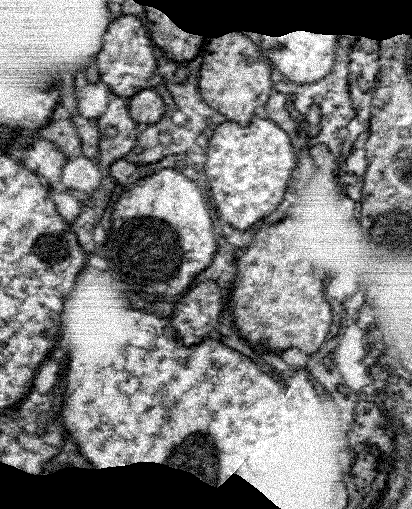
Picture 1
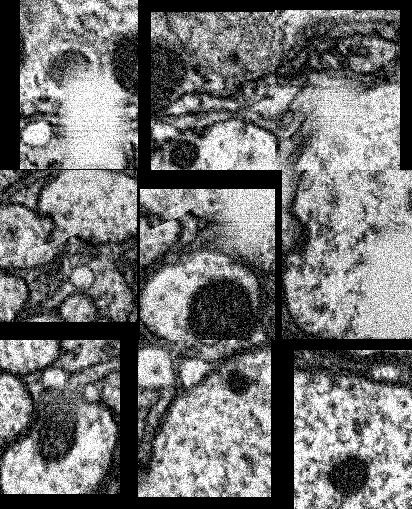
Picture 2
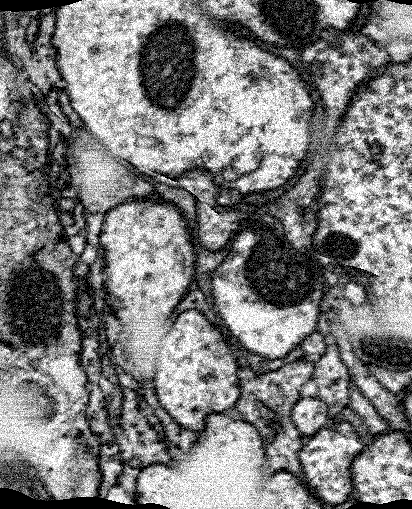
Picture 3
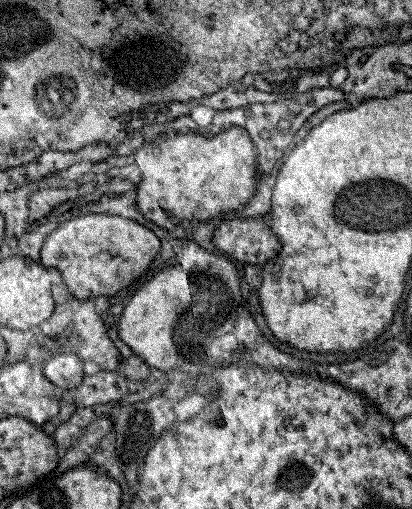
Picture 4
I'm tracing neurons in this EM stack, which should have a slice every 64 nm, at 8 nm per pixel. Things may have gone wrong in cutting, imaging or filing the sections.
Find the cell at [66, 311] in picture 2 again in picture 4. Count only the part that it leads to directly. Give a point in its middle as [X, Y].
[66, 370]

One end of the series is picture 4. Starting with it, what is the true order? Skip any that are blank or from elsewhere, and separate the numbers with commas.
4, 3, 1, 2

